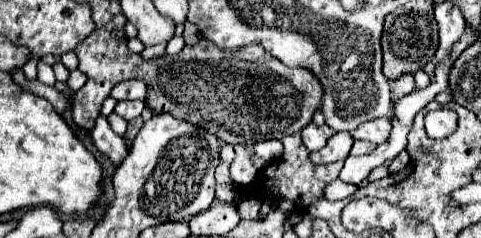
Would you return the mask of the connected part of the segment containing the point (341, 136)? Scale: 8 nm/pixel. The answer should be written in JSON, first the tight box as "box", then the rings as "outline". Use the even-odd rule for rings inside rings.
{"box":[311,133,353,165],"outline":[[[335,133],[321,151],[311,153],[311,161],[317,165],[327,165],[339,159],[345,159],[349,155],[351,145],[353,145],[351,133]]]}

